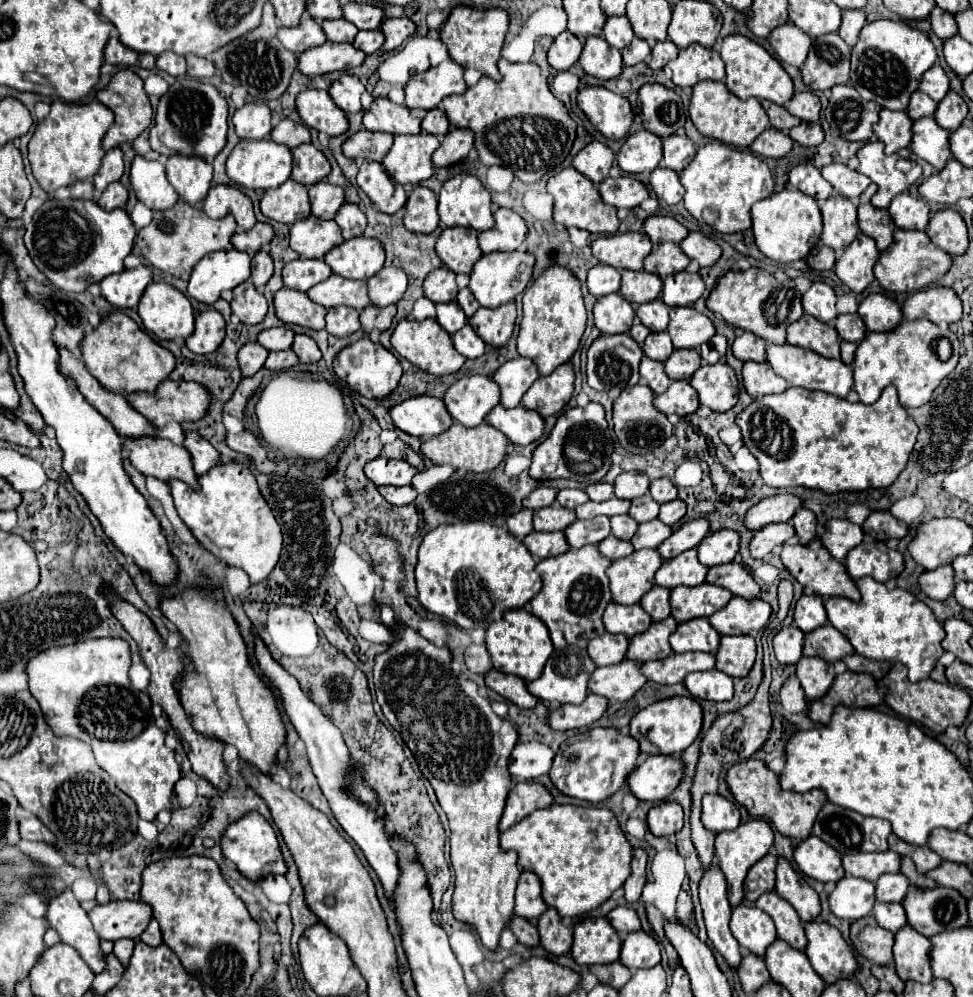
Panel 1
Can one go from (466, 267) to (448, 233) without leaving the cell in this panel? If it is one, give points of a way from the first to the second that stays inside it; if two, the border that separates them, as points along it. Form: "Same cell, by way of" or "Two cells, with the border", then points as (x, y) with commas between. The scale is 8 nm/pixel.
Same cell, by way of (466, 266), (450, 250)

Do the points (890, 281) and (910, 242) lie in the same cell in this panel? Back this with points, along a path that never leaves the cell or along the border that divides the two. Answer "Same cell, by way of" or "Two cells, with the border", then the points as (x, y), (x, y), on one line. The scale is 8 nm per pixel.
Same cell, by way of (908, 256)

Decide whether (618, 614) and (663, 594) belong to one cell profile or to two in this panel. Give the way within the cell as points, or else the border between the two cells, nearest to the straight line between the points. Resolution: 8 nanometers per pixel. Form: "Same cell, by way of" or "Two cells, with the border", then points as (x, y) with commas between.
Two cells, with the border (639, 603), (651, 615), (653, 622)

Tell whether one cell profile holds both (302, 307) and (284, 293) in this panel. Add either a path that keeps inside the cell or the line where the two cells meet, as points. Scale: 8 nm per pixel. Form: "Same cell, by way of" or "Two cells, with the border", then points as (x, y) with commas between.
Same cell, by way of (293, 299)

